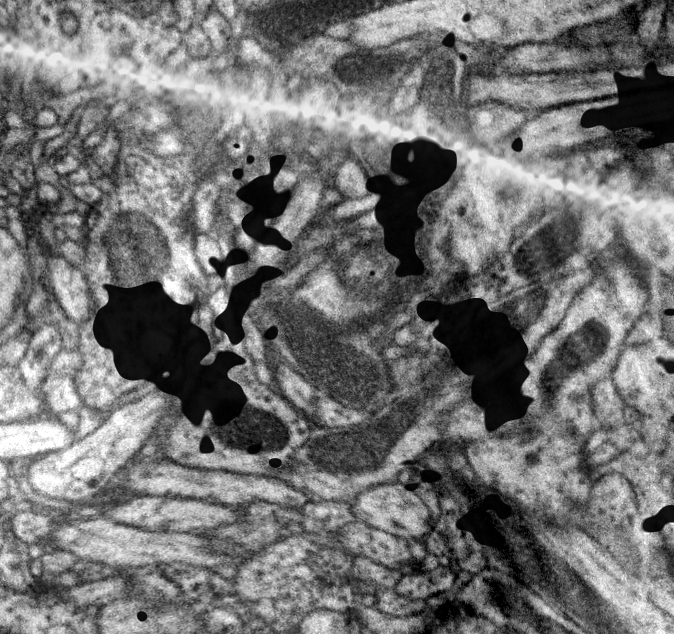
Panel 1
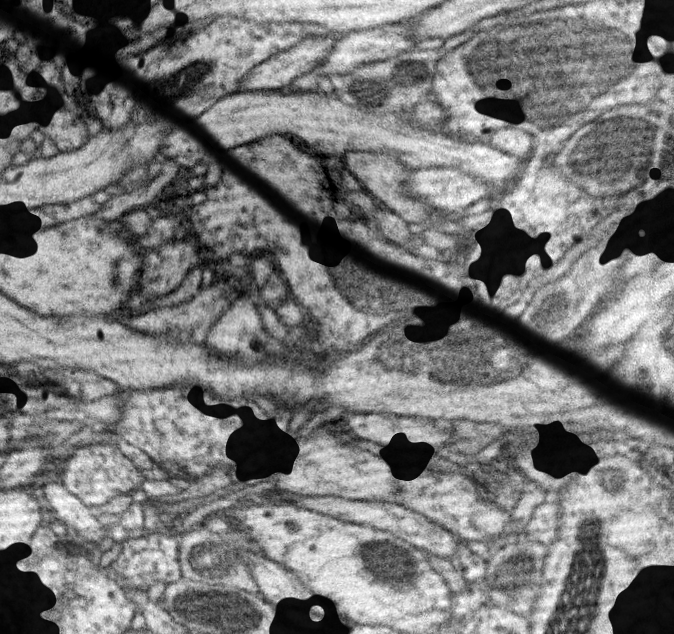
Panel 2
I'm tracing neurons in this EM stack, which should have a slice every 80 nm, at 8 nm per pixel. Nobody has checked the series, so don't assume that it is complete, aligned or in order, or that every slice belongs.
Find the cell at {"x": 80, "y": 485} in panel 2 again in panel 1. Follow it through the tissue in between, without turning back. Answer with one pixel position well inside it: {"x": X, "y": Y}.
{"x": 31, "y": 528}

